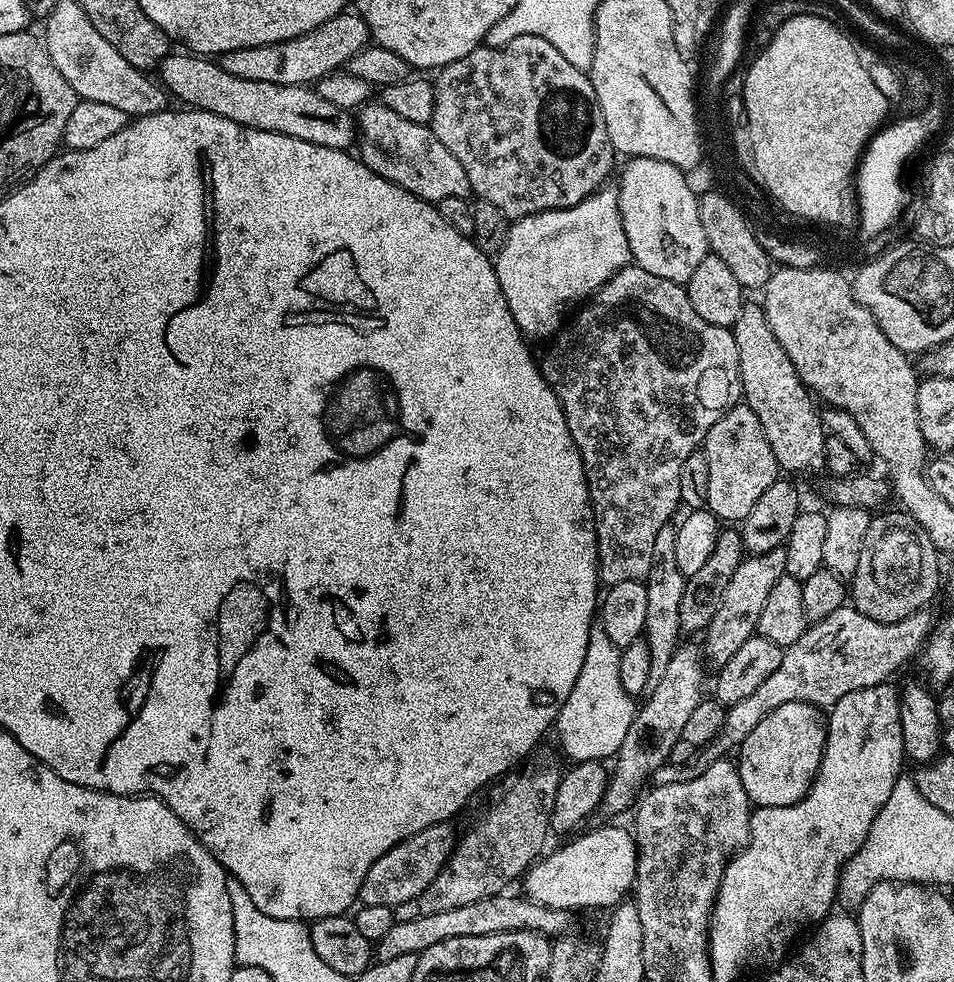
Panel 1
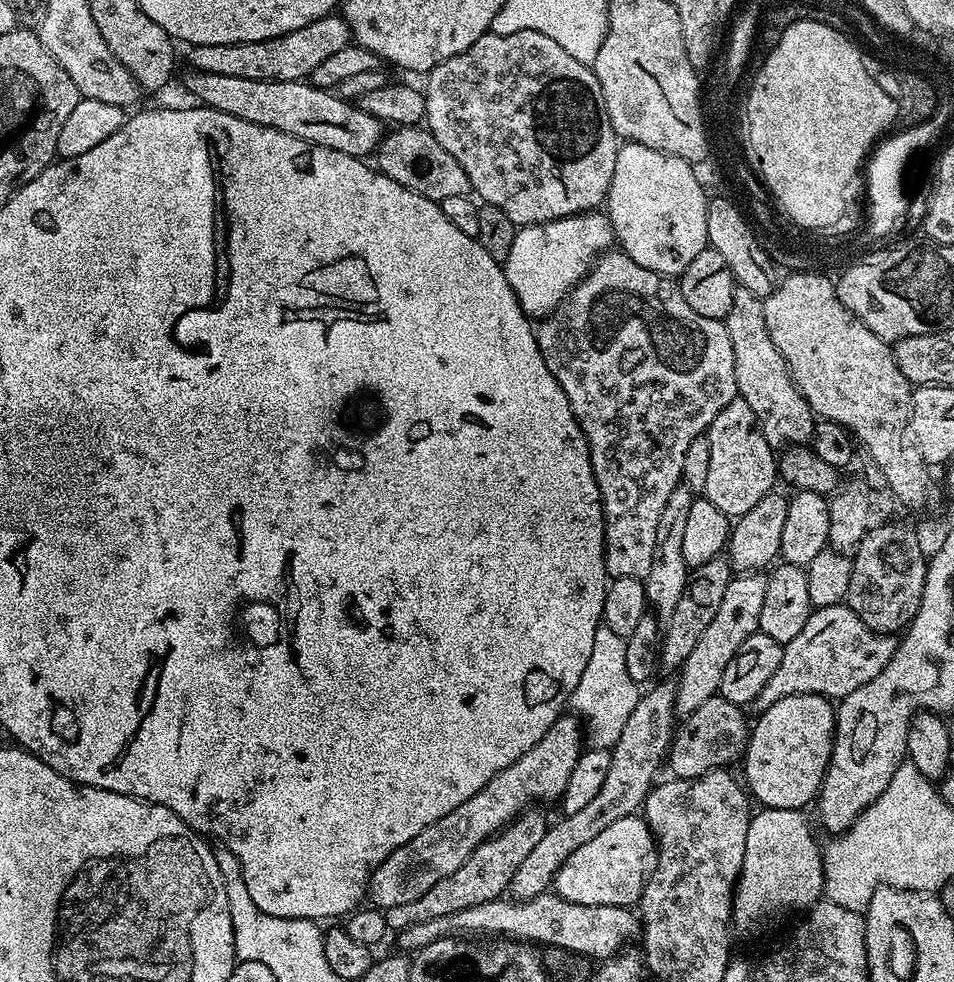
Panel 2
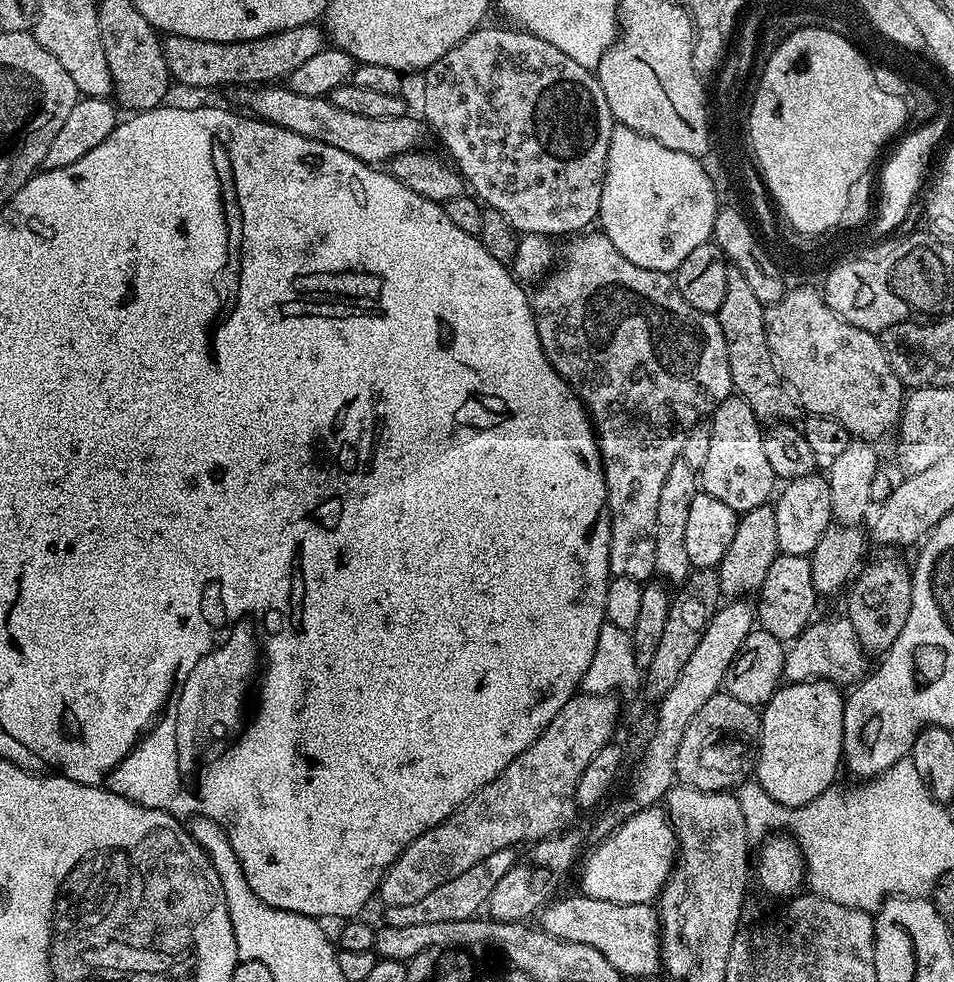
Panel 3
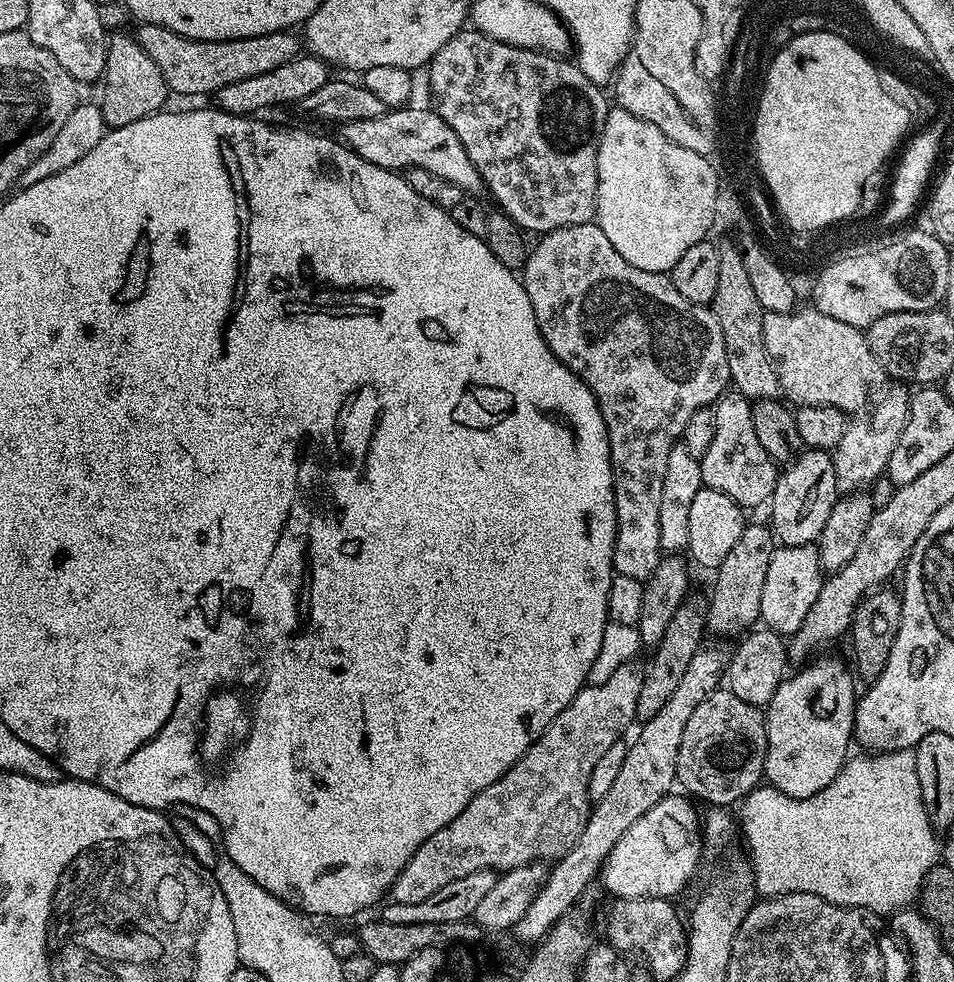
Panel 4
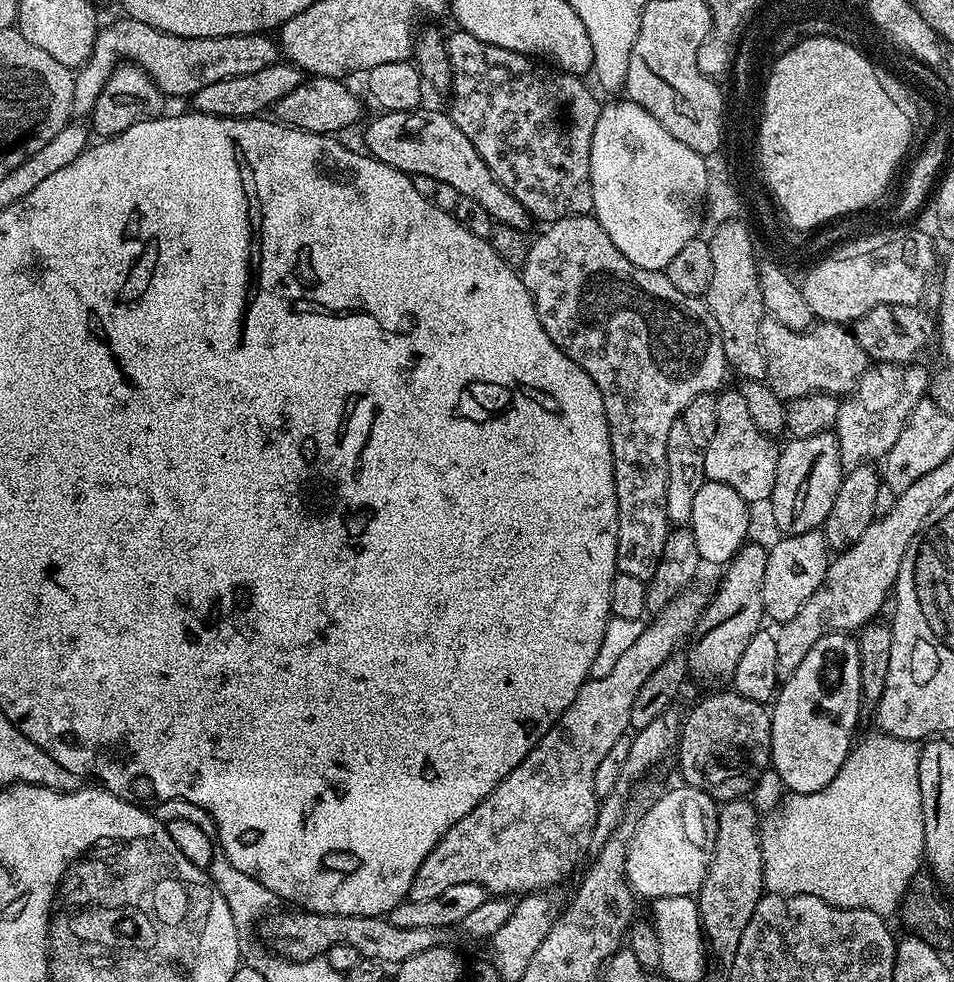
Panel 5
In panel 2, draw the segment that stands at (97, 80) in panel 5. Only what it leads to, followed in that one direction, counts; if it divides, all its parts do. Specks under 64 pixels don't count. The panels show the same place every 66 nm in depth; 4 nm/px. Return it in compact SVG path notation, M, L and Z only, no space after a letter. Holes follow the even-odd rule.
M329 14L318 18L302 30L290 30L278 38L241 44L194 44L191 67L206 74L227 74L233 78L251 80L304 80L311 77L314 66L326 62L350 43L348 23L343 15Z

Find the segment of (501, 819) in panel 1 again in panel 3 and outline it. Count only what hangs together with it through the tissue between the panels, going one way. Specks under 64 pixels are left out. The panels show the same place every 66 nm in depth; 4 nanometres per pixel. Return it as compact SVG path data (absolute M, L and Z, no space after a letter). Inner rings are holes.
M512 848L498 850L482 858L482 862L470 866L470 870L458 874L458 878L450 878L450 882L442 882L438 890L430 890L426 898L418 898L418 902L410 906L385 907L383 923L393 928L394 926L418 926L425 922L458 922L473 919L479 913L476 911L479 908L481 911L487 905L490 894L494 894L494 886L498 886L500 879L506 875L506 870L510 870L510 866L516 864L518 856L514 853Z

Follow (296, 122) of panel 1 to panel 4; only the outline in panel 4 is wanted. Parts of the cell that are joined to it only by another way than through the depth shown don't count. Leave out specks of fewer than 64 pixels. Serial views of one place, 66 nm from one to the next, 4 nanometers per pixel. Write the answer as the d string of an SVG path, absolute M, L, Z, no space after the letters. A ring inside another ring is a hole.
M431 107L394 108L385 110L378 118L366 118L358 122L343 125L343 143L352 151L358 153L366 162L374 162L374 166L407 170L421 168L430 170L430 174L438 174L438 178L446 178L446 182L454 182L466 194L480 194L485 191L484 179L476 169L476 164L470 162L470 154L466 154L466 146L458 142L458 136L440 115Z

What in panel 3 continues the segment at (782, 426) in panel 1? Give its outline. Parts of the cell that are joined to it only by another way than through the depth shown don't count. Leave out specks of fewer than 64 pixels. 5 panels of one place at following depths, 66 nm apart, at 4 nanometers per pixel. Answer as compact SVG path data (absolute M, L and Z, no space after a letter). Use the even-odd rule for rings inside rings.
M729 267L726 294L722 298L718 319L722 338L726 338L726 354L730 362L730 378L735 395L741 396L747 402L750 410L754 410L757 420L761 422L788 422L793 419L792 415L798 412L798 405L791 391L786 390L780 370L770 354L770 346L766 338L766 326L764 325L765 307L766 305L758 302L758 297L750 291L750 285L747 284L746 278L742 278L740 271L737 268Z

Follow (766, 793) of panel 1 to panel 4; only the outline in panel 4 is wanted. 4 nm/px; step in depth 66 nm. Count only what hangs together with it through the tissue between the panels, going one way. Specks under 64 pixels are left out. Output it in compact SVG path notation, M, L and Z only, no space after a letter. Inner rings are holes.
M824 658L812 663L805 663L801 672L793 671L785 678L778 690L774 690L774 698L770 698L766 706L768 749L764 780L782 794L799 800L818 794L818 790L826 790L826 786L834 782L834 778L844 768L844 761L849 759L848 743L853 743L856 726L858 691L856 692L857 681L853 669L849 665L847 668L836 658Z

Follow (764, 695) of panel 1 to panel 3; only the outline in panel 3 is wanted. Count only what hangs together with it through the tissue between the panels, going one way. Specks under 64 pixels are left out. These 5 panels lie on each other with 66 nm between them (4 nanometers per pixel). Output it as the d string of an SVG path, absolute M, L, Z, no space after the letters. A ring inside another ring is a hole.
M843 615L836 616L833 620L818 620L809 623L804 633L791 641L790 647L785 651L784 680L789 684L828 680L837 686L852 686L863 680L870 663L868 664L869 657L858 642L858 634L854 634L854 626L850 626Z

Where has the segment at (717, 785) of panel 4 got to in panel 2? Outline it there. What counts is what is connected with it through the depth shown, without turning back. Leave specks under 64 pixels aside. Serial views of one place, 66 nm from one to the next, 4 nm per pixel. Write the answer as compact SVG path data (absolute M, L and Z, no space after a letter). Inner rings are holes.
M717 694L702 702L694 714L683 717L682 723L675 729L666 757L667 767L672 767L671 775L678 780L694 780L707 772L732 766L728 764L735 760L737 763L743 757L750 735L750 720L744 717L744 712L741 705L726 702L726 698Z

